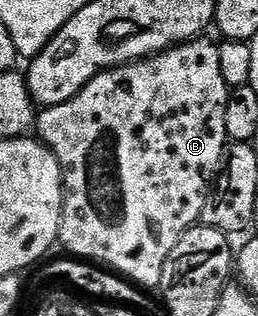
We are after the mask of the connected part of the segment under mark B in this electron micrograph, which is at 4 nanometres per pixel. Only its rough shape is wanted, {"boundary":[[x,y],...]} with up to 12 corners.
{"boundary":[[218,46],[102,71],[37,115],[60,248],[158,288],[203,218]]}

